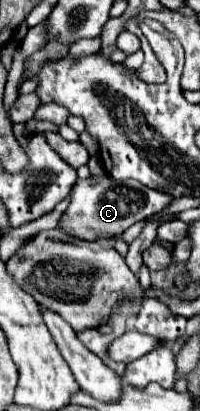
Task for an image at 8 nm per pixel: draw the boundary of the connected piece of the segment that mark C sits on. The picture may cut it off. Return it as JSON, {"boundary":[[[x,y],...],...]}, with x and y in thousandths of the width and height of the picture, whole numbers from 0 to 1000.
{"boundary":[[[495,423],[435,438],[385,438],[385,448],[355,462],[355,496],[305,526],[295,545],[325,569],[395,584],[435,584],[435,589],[565,584],[605,574],[675,540],[705,540],[755,521],[785,521],[815,506],[835,506],[855,487],[865,482],[845,482],[845,472],[765,467],[755,457],[725,457],[685,438],[595,438],[585,448],[585,438],[565,438],[555,428]]]}

